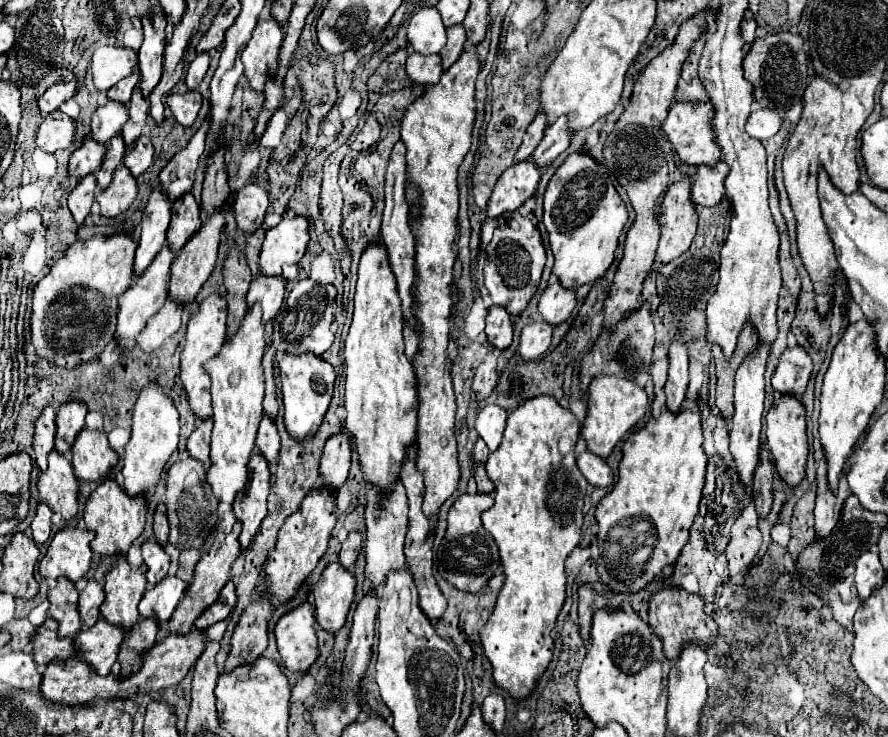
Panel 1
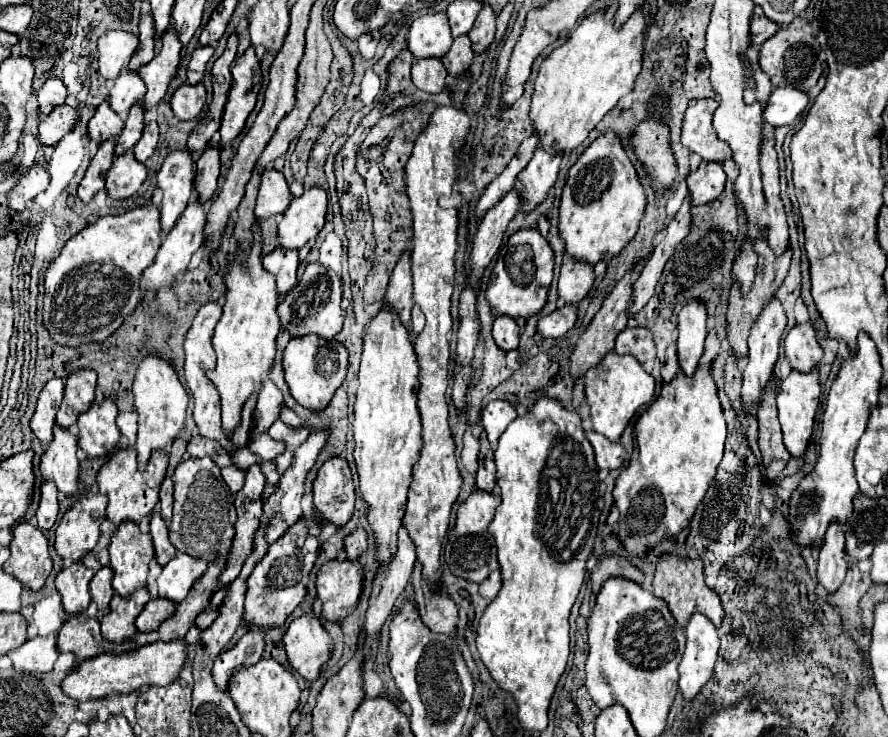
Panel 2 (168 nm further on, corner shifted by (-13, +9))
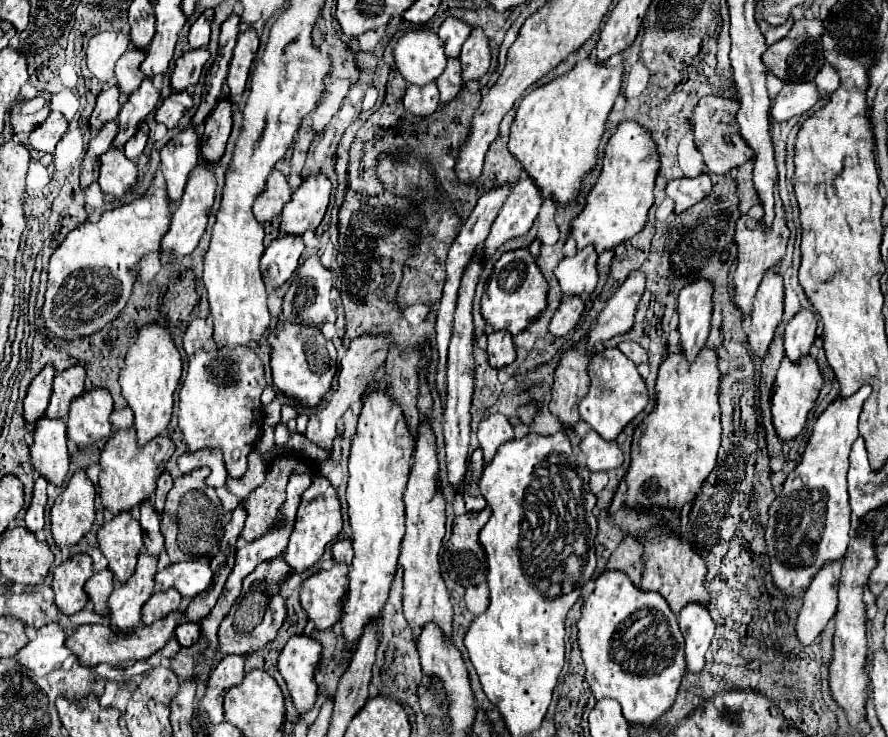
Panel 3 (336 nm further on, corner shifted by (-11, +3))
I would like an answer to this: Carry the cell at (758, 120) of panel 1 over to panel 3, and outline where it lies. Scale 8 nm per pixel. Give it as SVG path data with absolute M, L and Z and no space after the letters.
M786 84L772 102L770 116L774 122L784 122L792 116L802 116L818 102L818 90L810 84Z

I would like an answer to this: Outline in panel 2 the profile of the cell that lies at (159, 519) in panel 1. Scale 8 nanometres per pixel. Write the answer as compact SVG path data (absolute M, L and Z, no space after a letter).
M166 476L160 486L160 506L162 506L162 518L168 522L172 518L172 480L170 476Z

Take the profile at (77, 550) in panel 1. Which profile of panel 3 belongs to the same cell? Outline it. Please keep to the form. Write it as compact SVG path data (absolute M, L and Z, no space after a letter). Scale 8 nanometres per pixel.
M76 472L66 490L56 498L50 522L56 546L74 546L78 544L92 528L96 518L96 490L88 480L86 472Z

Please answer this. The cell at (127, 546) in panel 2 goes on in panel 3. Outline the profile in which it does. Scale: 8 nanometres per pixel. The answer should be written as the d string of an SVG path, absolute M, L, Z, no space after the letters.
M120 512L110 522L104 522L104 526L98 530L98 548L108 558L108 568L114 572L114 580L118 584L126 584L128 578L134 574L138 554L144 548L144 534L142 534L140 522L134 520L130 512Z

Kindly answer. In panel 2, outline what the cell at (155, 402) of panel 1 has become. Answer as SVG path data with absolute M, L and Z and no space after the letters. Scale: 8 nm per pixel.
M146 356L138 364L134 384L132 384L132 394L134 394L136 412L138 412L138 442L136 442L138 466L144 470L152 450L156 450L156 448L168 450L170 444L174 442L178 430L184 426L188 394L182 388L178 374L170 366L170 362L158 358L158 356Z

